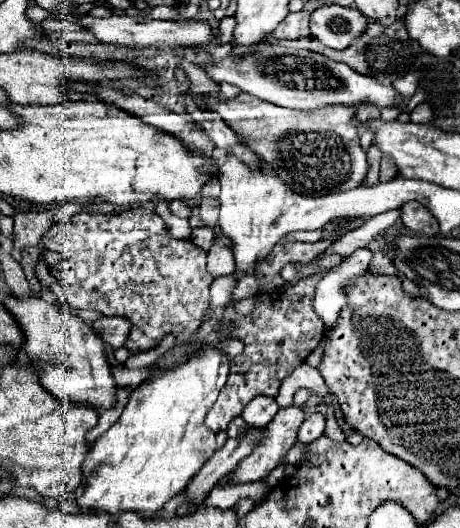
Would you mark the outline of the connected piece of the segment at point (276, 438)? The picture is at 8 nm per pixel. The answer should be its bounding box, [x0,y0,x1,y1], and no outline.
[229,406,305,484]

